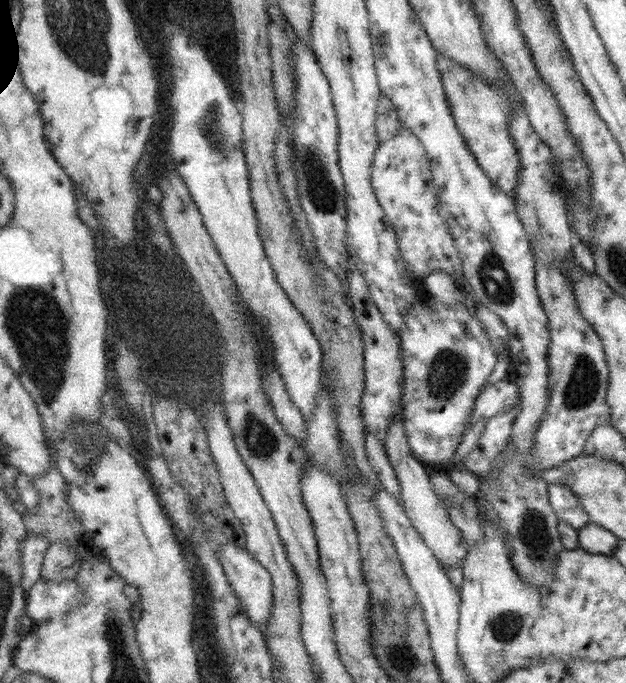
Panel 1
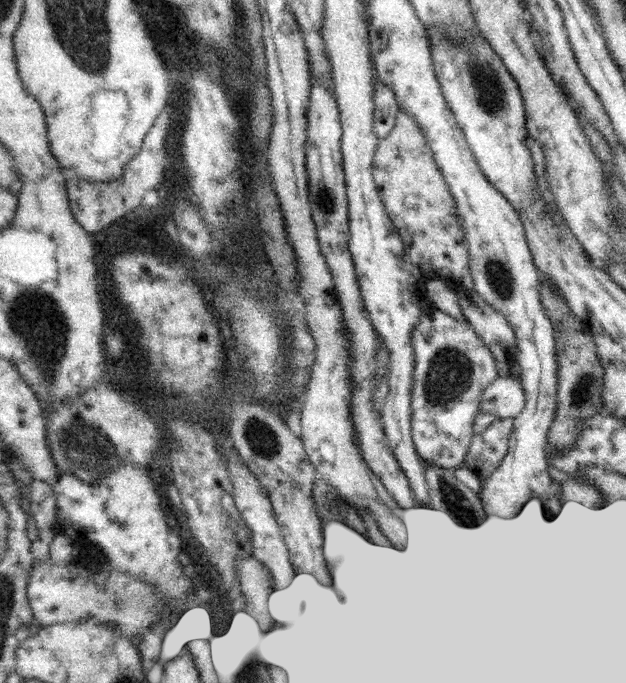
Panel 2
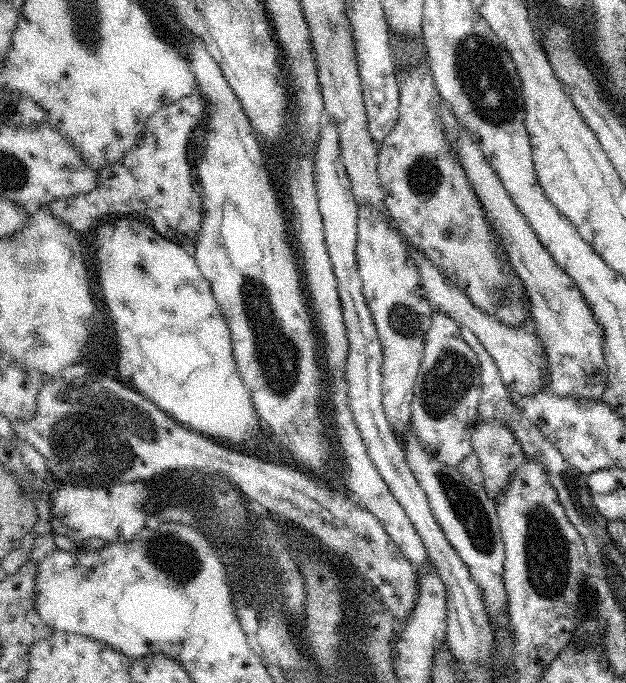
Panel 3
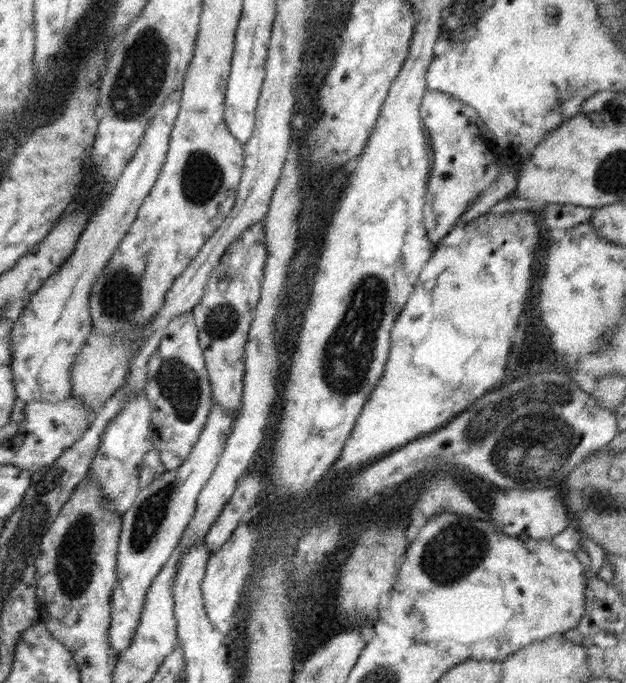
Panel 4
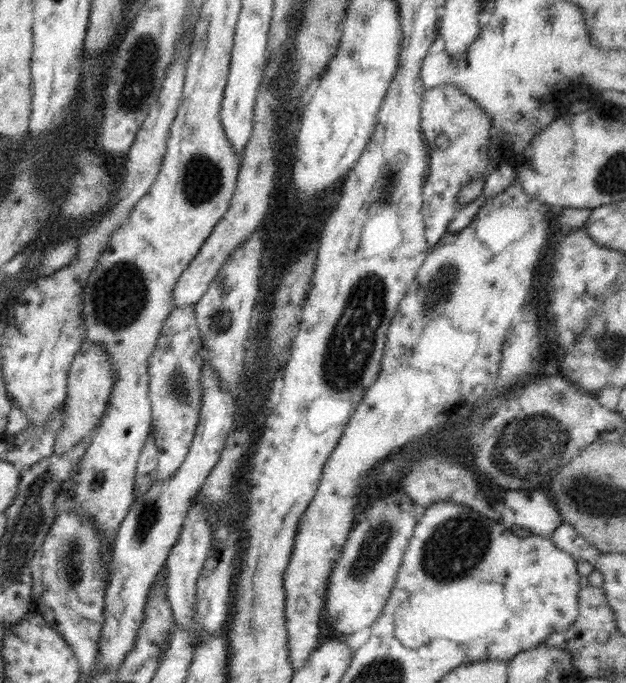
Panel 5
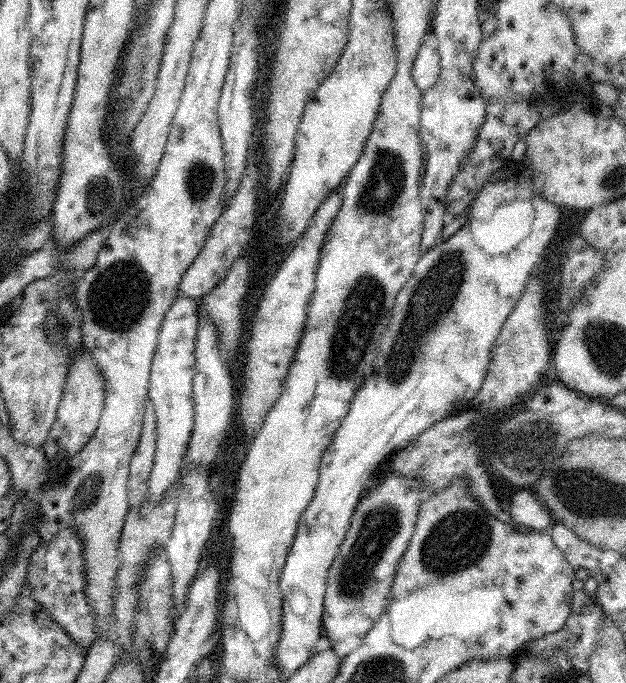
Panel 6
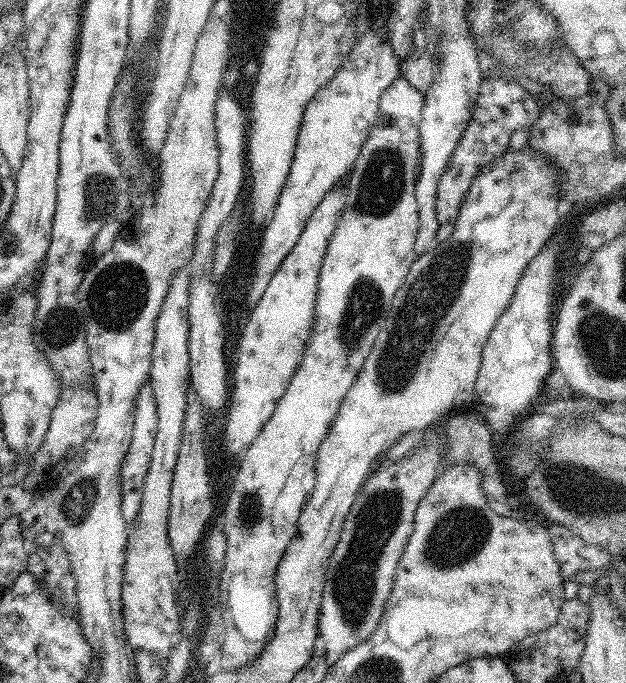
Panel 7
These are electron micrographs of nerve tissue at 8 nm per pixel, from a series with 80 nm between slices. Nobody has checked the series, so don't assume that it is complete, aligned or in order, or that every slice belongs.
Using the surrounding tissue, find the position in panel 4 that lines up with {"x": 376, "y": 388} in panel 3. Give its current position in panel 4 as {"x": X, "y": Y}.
{"x": 249, "y": 388}

